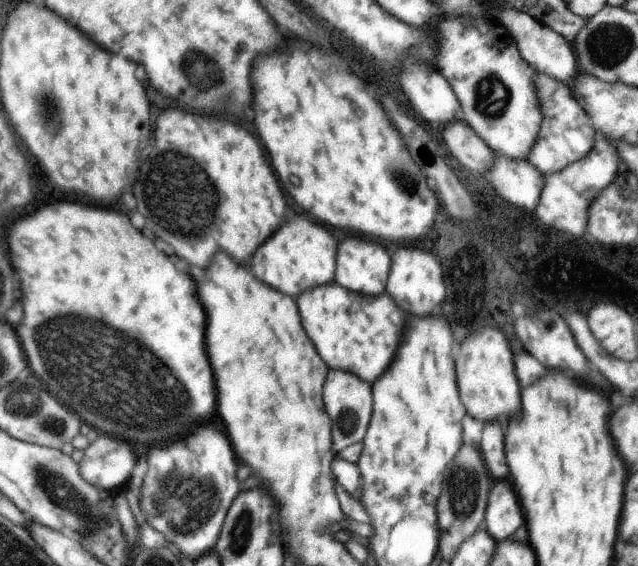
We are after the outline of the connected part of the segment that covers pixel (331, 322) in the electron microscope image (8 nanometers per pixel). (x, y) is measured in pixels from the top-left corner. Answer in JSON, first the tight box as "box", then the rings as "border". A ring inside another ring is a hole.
{"box":[298,282,402,384],"border":[[[335,282],[324,283],[302,292],[298,296],[298,308],[302,308],[306,334],[318,344],[318,356],[330,368],[348,370],[368,384],[388,368],[402,330],[402,312],[390,296],[384,292],[382,296],[366,296],[347,291]]]}

